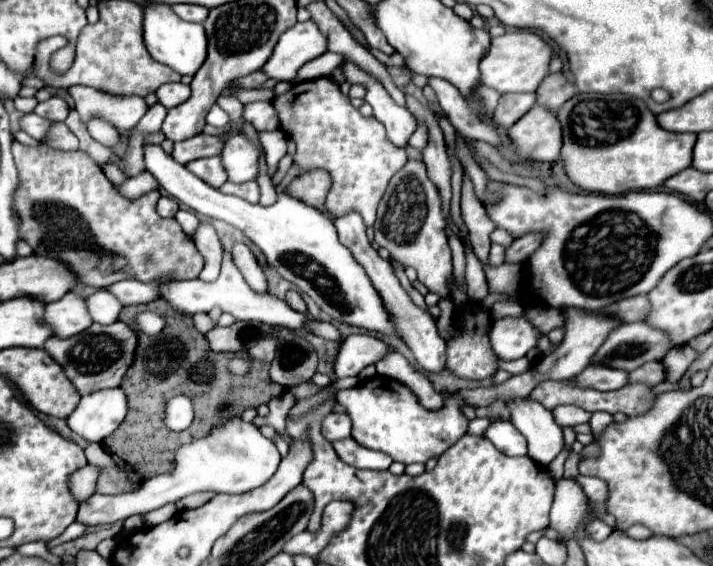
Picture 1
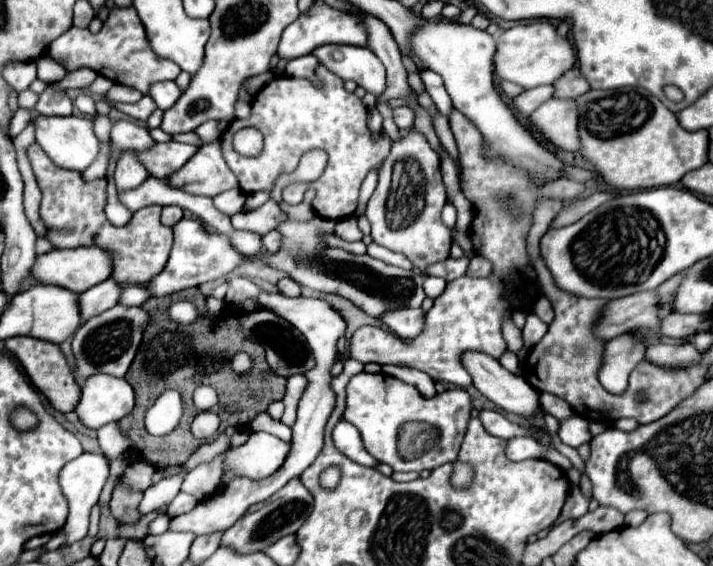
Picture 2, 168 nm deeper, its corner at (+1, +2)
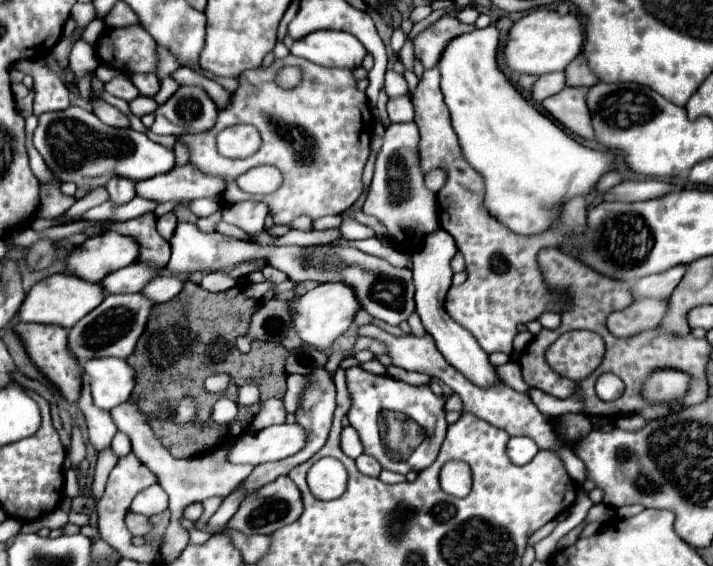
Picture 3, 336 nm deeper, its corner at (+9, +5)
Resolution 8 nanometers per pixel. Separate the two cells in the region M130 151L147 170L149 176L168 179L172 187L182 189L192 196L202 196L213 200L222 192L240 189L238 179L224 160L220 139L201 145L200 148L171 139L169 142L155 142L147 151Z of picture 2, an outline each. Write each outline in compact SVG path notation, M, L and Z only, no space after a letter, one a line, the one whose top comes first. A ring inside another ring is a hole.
M169 140L155 142L147 151L130 150L147 170L149 176L168 179L174 172L184 166L197 153L197 146Z
M220 139L201 145L184 166L168 176L168 183L192 196L212 200L222 192L240 189L238 179L224 160Z

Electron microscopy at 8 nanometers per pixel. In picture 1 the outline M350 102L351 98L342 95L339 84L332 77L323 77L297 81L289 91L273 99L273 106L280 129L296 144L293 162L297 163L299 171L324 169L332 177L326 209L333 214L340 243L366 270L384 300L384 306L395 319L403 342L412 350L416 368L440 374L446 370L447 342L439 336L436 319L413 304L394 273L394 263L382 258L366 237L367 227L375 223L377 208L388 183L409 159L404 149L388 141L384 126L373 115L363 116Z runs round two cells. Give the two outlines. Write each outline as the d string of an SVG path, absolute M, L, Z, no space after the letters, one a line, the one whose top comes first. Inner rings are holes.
M323 77L297 81L289 91L273 99L273 106L279 118L280 129L296 144L293 162L297 163L299 171L324 169L332 177L326 204L329 213L333 214L334 218L339 218L343 214L357 211L362 215L364 224L371 227L375 223L377 208L388 183L409 159L404 149L397 148L388 141L384 126L373 115L363 116L350 102L351 98L342 95L339 84L332 77Z
M351 211L351 213L343 214L339 218L334 218L333 224L336 227L340 243L352 252L353 258L366 270L366 274L370 277L374 288L376 288L378 294L384 300L384 306L388 309L389 314L392 314L393 319L395 319L403 342L414 354L415 361L417 362L416 368L422 368L434 374L444 372L448 359L447 342L445 342L443 337L439 336L436 329L436 319L428 311L426 312L413 304L394 273L394 263L391 260L382 258L380 253L370 245L371 242L366 237L367 226L364 224L362 215L357 213L357 211Z

